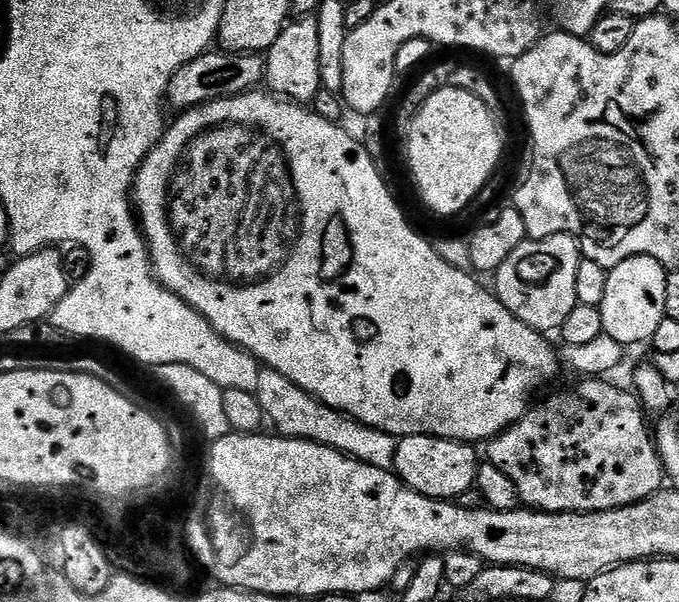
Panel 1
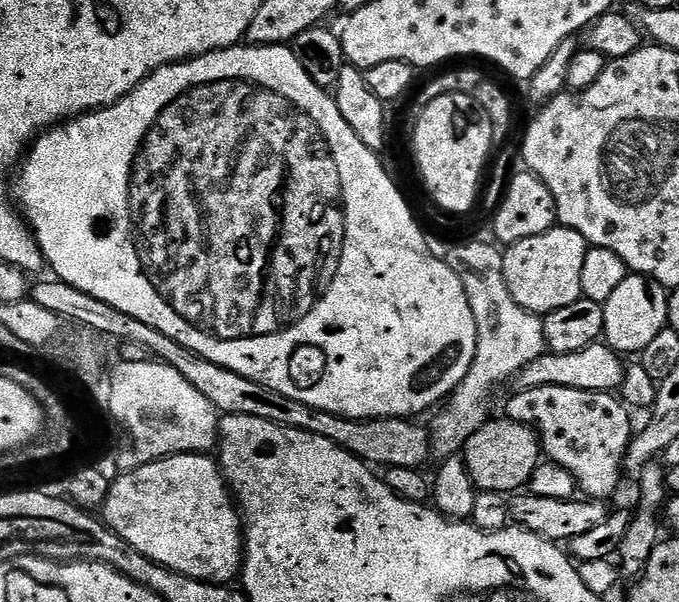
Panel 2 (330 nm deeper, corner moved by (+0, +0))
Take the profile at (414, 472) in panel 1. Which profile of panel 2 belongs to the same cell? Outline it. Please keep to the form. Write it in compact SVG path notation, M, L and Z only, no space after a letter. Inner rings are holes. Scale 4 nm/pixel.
M507 418L496 419L489 419L482 430L475 432L464 443L462 455L470 478L479 491L512 494L527 485L528 479L542 462L542 449L532 429Z

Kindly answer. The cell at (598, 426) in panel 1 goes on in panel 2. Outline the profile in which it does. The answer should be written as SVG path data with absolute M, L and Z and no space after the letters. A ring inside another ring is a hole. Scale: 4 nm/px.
M538 386L526 388L515 393L508 400L507 419L524 424L536 433L540 441L543 455L551 463L570 470L576 479L576 487L585 497L593 500L607 501L608 496L616 492L620 484L620 476L624 472L624 456L628 452L628 444L634 435L629 409L623 399L617 398L611 392L587 392L570 386Z

